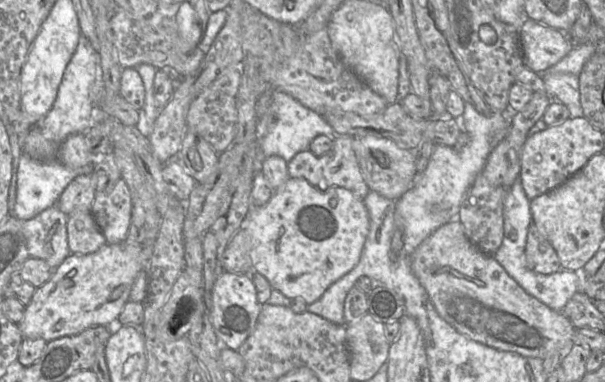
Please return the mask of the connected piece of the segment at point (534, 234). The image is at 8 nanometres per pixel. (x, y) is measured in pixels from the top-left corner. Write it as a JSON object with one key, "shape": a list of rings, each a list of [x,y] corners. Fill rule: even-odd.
{"shape":[[[533,222],[527,233],[525,261],[527,268],[535,273],[552,274],[562,269],[552,244],[540,234]]]}

